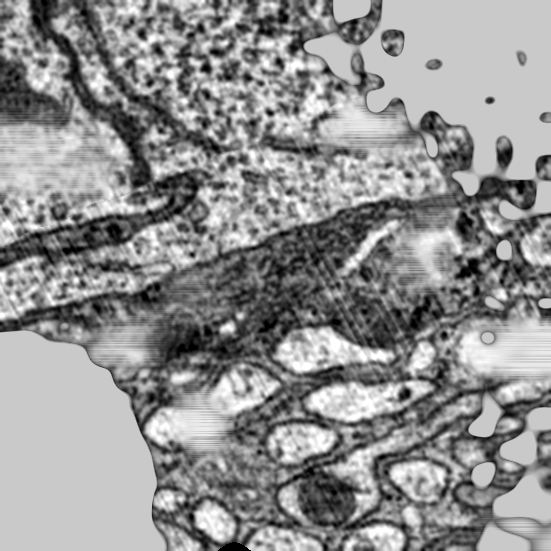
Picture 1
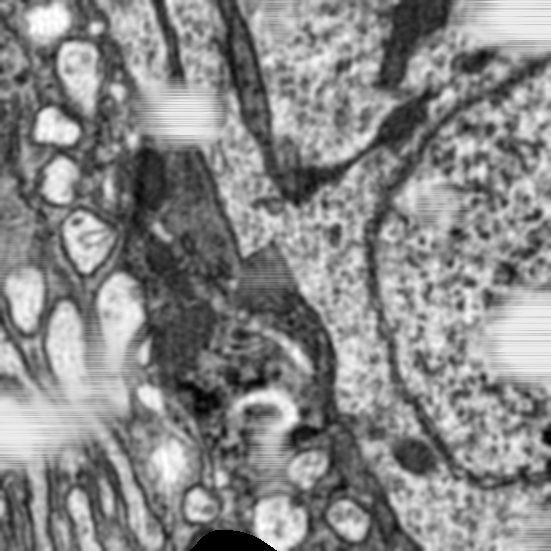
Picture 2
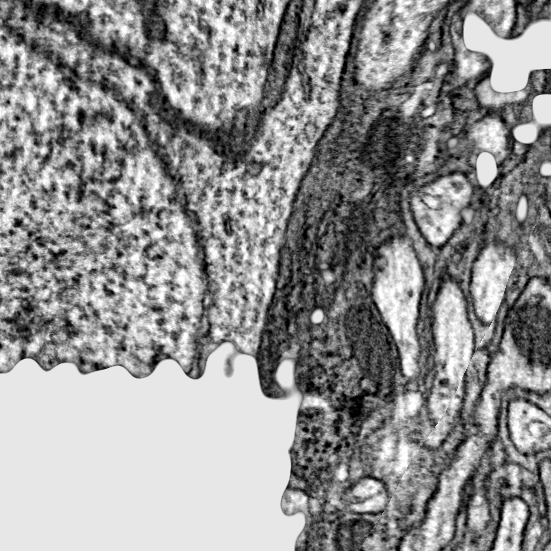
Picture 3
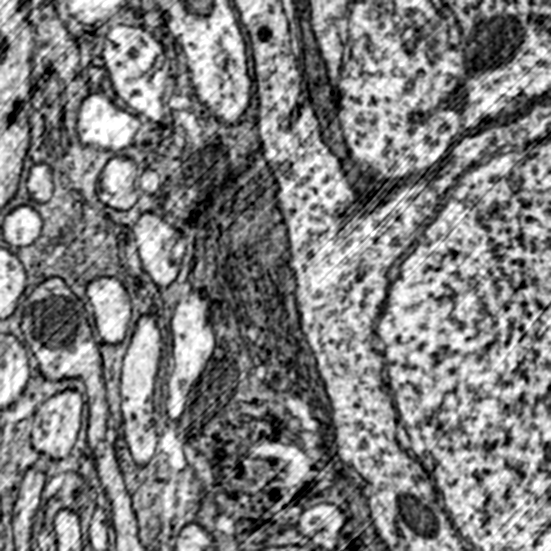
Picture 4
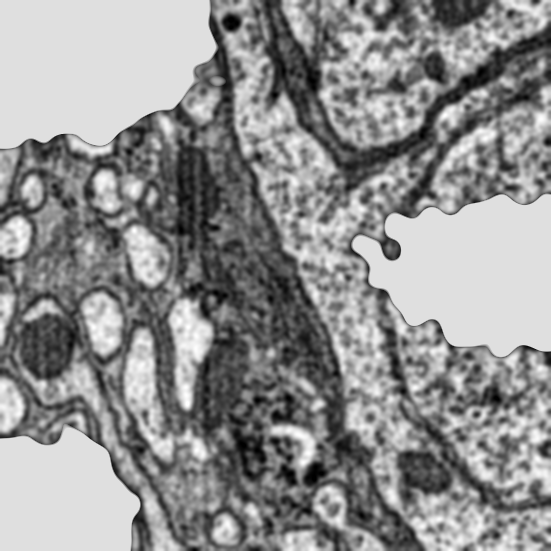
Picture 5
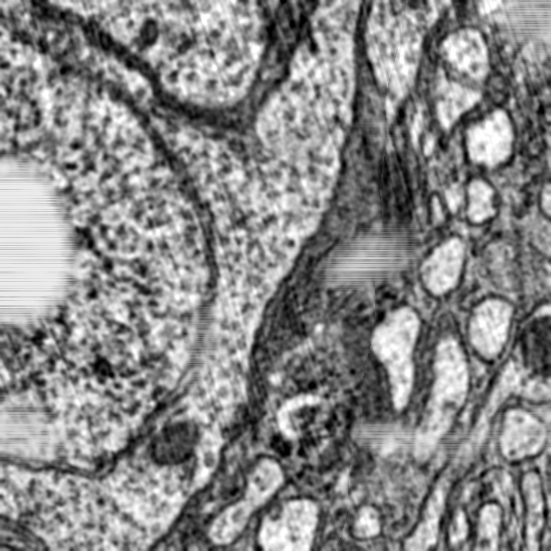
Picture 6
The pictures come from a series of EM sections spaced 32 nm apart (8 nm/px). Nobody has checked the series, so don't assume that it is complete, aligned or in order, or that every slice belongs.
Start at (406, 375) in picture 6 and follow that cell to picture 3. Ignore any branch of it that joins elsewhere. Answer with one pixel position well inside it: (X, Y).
(397, 279)

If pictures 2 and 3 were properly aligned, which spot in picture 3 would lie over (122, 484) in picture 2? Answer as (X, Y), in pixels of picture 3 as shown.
(457, 495)

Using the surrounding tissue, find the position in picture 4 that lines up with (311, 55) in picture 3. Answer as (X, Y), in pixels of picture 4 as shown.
(289, 84)

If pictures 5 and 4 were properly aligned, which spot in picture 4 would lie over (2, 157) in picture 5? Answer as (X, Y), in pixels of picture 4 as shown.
(10, 147)

